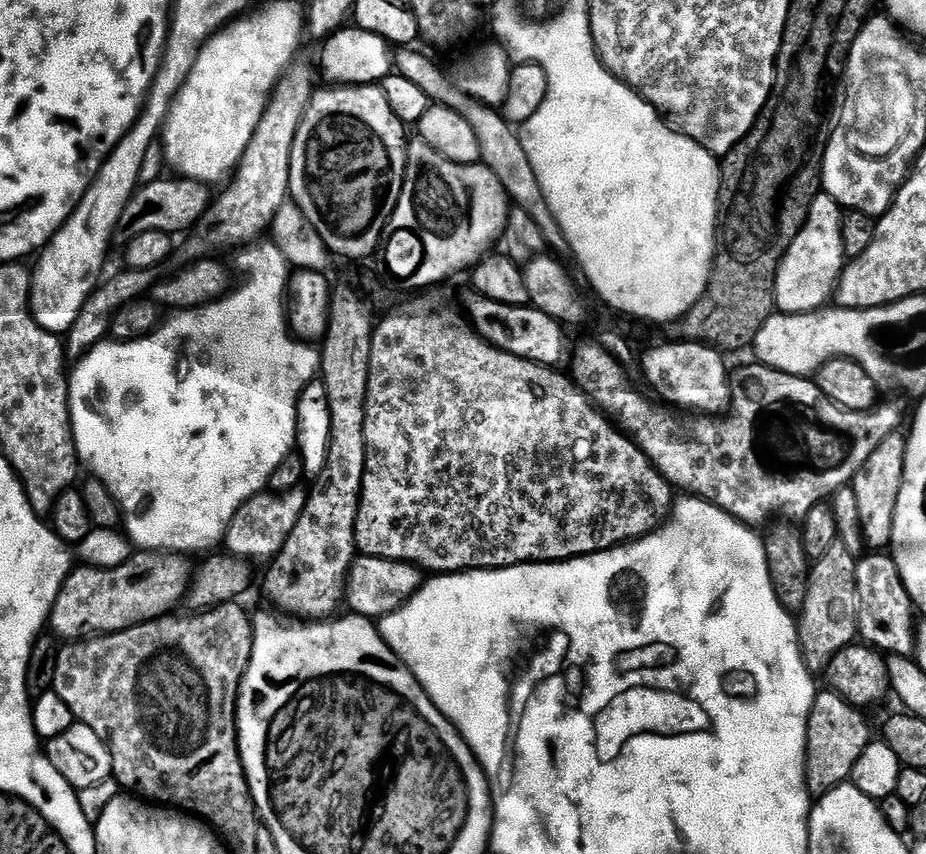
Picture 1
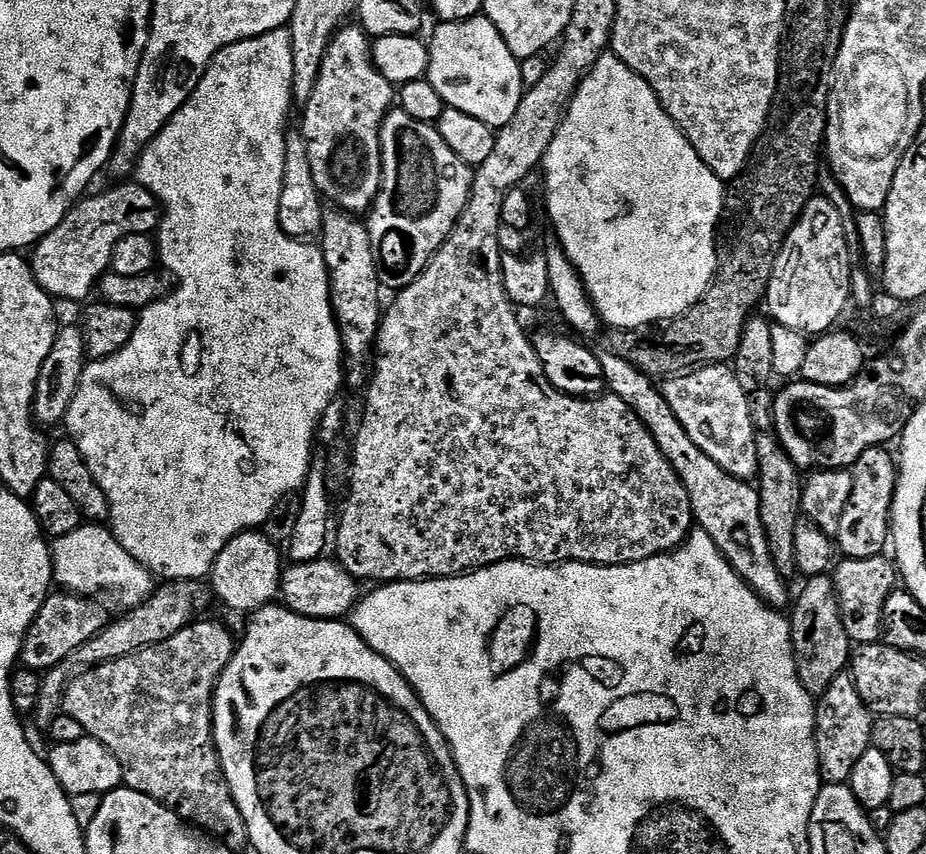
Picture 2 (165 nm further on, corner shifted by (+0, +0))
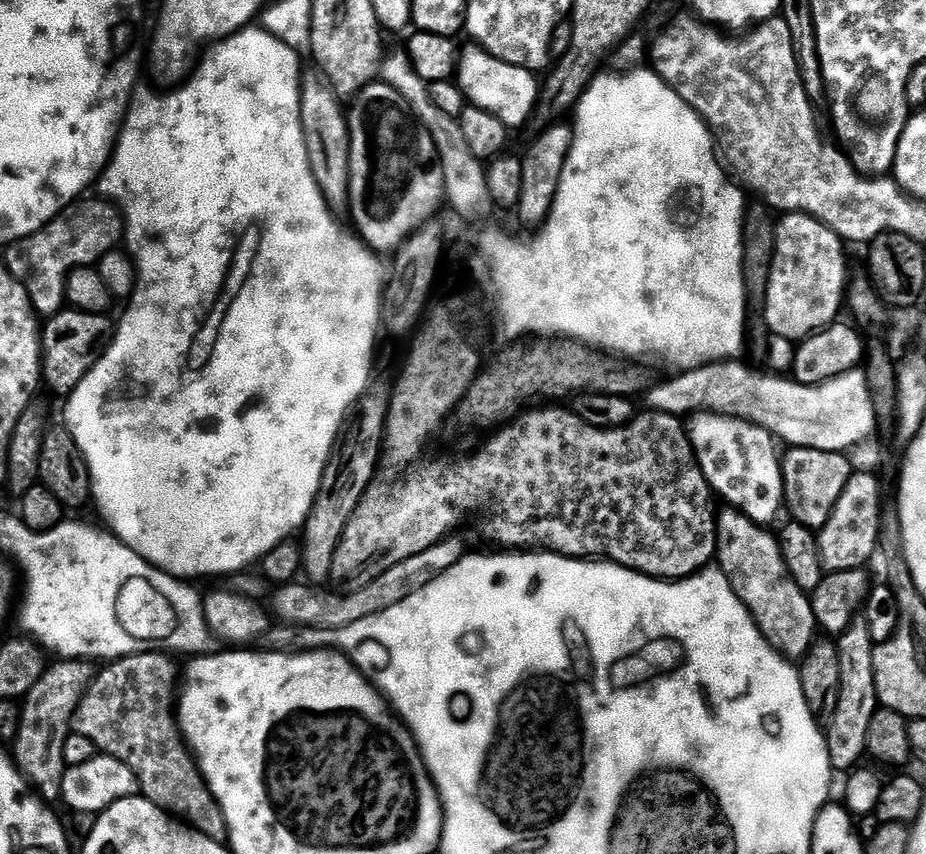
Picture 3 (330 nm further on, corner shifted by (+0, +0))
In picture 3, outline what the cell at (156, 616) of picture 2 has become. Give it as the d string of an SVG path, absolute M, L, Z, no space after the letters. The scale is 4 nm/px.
M65 660L49 663L42 678L23 697L20 709L20 725L14 741L14 759L24 779L45 801L61 799L62 778L66 767L62 758L62 746L72 726L72 715L81 698L88 693L94 679L93 665L86 660Z

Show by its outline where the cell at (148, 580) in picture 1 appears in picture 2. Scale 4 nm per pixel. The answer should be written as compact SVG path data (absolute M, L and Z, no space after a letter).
M53 591L44 600L30 630L24 635L19 663L33 672L43 674L49 668L58 666L63 660L70 658L74 650L86 646L86 642L90 642L90 638L94 638L105 624L109 623L110 616L104 613L104 608L100 604L103 603L86 596L78 596L75 592Z

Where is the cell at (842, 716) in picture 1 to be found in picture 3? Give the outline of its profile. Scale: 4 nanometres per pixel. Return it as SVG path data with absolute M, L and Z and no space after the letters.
M863 618L852 621L845 632L841 632L835 641L838 650L838 678L840 693L834 714L827 721L826 735L828 737L828 753L833 769L837 773L847 773L855 769L860 759L868 751L867 732L870 730L871 719L878 711L876 687L874 686L874 654L870 630Z

